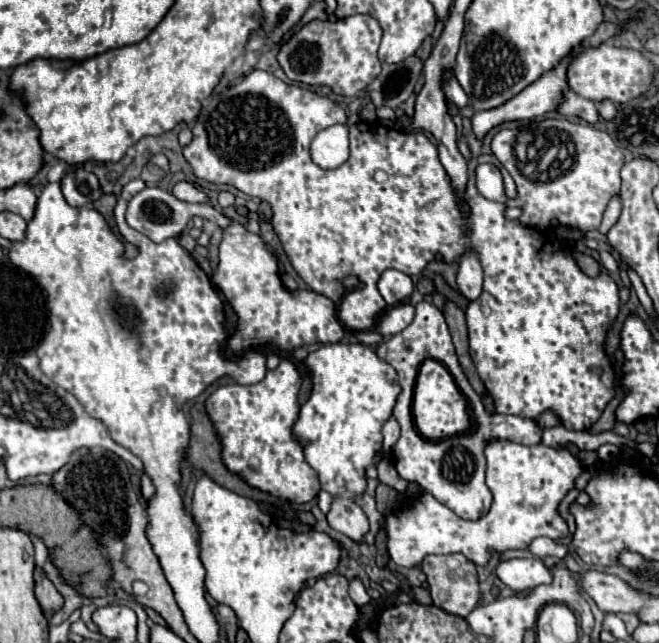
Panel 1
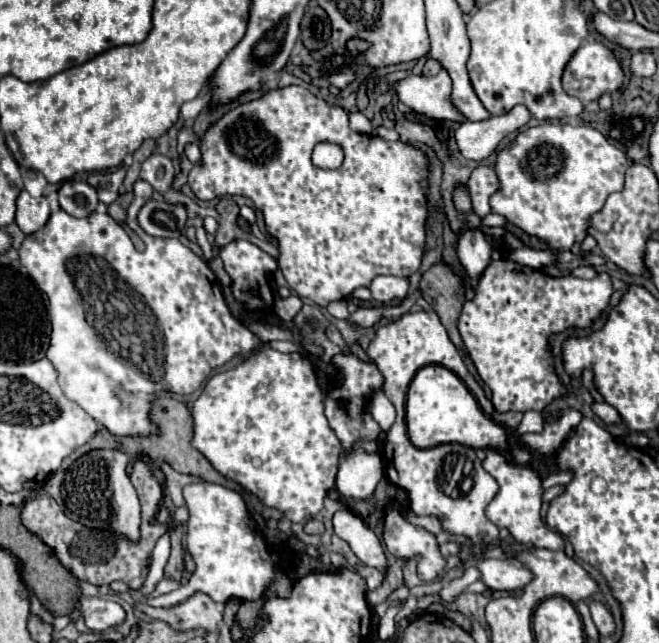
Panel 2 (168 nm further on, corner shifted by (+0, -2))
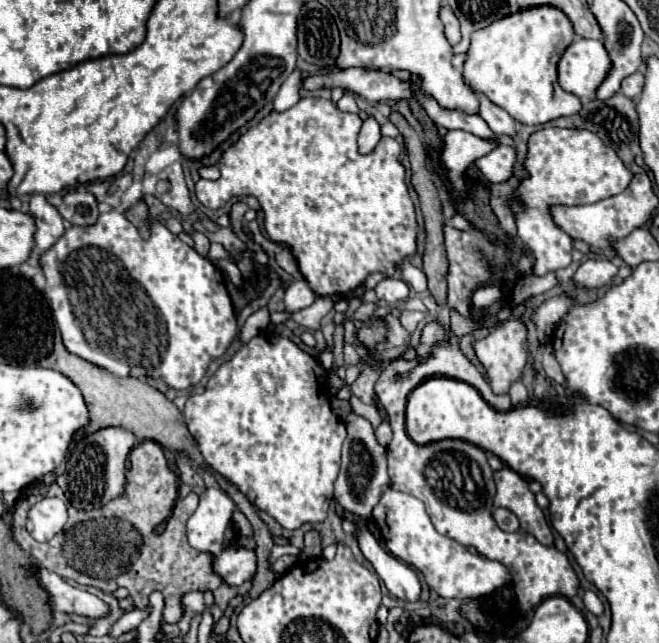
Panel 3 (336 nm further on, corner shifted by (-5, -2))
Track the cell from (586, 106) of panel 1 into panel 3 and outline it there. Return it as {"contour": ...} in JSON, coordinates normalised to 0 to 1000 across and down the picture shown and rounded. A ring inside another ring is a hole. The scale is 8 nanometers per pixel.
{"contour":[[[806,11],[806,17],[772,23],[715,54],[703,123],[721,145],[736,148],[794,194],[821,194],[854,179],[873,179],[882,166],[879,151],[854,142],[845,129],[848,86],[869,58],[866,33],[842,11]]]}

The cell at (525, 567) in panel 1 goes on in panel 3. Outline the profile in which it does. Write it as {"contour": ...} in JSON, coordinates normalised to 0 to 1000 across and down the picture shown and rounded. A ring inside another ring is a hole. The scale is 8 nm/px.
{"contour":[[[587,760],[566,795],[566,807],[584,838],[590,860],[639,888],[648,910],[672,932],[715,932],[742,925],[775,900],[769,882],[763,882],[760,876],[718,863],[693,841],[666,832],[651,801],[645,798],[645,785],[627,770]]]}

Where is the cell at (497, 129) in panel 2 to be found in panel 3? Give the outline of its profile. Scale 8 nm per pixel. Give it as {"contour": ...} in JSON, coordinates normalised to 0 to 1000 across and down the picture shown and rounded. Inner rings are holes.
{"contour":[[[678,204],[678,210],[669,216],[669,241],[666,257],[669,266],[678,269],[678,278],[690,278],[706,269],[706,263],[727,244],[739,241],[745,229],[751,229],[751,219],[727,216],[709,204]]]}

